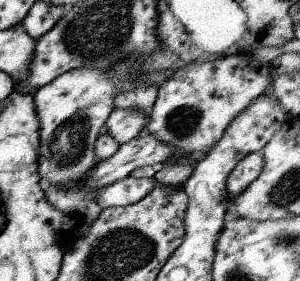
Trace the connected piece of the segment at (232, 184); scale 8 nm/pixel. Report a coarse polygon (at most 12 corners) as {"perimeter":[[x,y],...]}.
{"perimeter":[[263,151],[244,156],[225,182],[230,202],[260,174]]}

